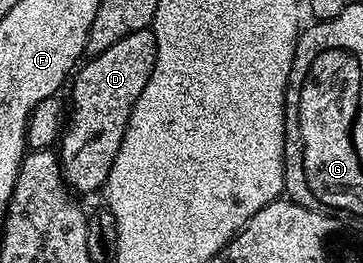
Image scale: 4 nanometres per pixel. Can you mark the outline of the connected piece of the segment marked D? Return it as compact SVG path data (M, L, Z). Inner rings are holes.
M152 28L134 29L119 39L119 43L107 47L107 51L90 56L76 70L71 81L73 101L71 97L67 124L59 142L61 172L65 174L65 184L70 190L78 194L93 193L104 186L111 163L115 163L115 155L123 143L129 111L135 99L143 95L156 58L157 40Z

